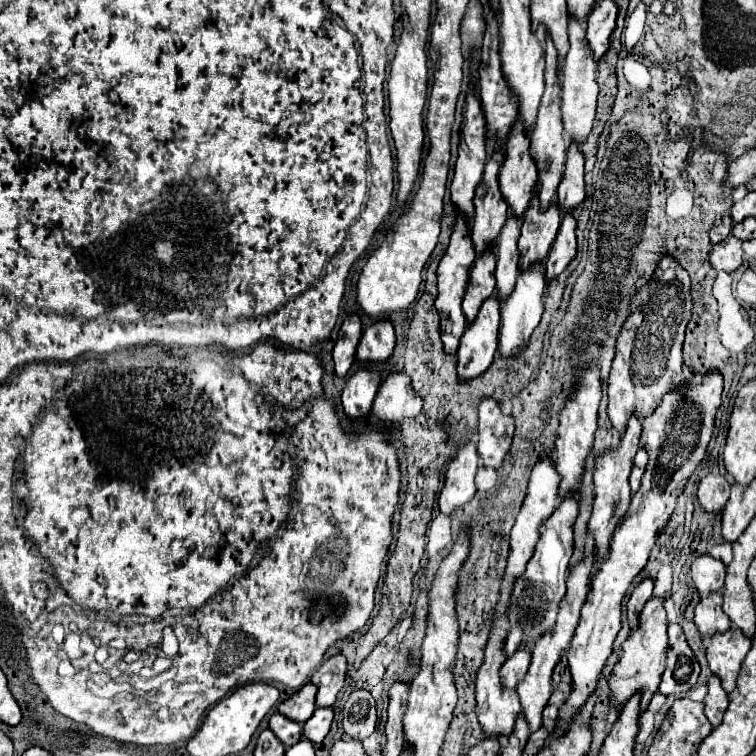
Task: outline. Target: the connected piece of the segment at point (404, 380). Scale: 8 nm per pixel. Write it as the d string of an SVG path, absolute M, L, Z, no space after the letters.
M392 371L380 385L372 411L384 421L400 421L404 417L416 417L422 409L422 399L412 389L410 377L406 373Z

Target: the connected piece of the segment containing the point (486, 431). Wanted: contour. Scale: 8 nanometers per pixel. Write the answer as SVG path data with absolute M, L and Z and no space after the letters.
M486 397L478 405L478 417L478 453L484 465L498 469L512 445L514 419L504 415L498 407L498 401L492 397Z

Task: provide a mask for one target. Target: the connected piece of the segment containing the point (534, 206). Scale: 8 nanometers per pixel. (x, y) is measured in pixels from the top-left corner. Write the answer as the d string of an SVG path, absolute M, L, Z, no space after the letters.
M534 193L524 219L522 235L518 241L520 249L520 271L528 269L534 261L544 261L554 243L554 237L560 227L560 207L556 201L550 203L546 211L540 209L538 193Z

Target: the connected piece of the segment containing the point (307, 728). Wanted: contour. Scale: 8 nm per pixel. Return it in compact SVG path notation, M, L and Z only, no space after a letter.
M320 707L314 711L314 715L304 723L304 737L312 743L322 743L322 739L328 735L332 723L332 709Z

